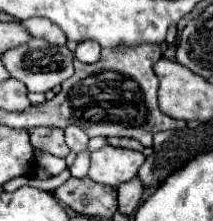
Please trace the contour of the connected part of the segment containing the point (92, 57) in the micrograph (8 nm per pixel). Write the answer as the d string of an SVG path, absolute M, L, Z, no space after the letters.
M92 39L82 41L82 43L76 47L74 55L76 55L76 59L82 61L82 63L98 63L98 61L100 61L100 45L98 45L96 41L92 41Z

